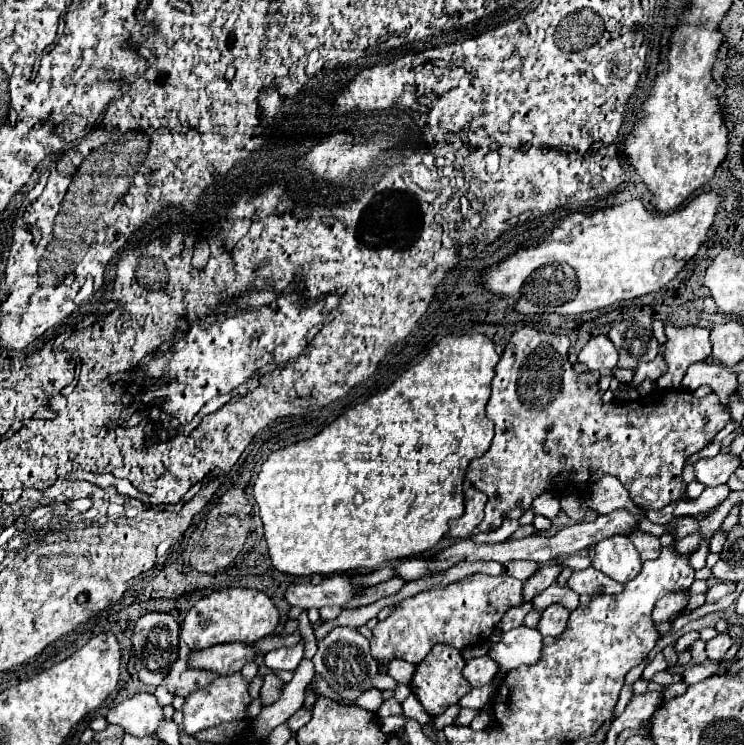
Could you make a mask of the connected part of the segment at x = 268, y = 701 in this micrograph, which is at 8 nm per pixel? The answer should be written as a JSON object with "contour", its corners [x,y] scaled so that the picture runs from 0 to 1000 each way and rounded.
{"contour":[[[360,903],[360,906],[355,909],[355,919],[352,919],[352,928],[349,928],[349,936],[352,936],[352,941],[355,941],[355,949],[358,949],[358,946],[366,946],[366,944],[376,936],[382,919],[384,919],[382,911],[374,909],[374,906],[368,906],[368,903]]]}

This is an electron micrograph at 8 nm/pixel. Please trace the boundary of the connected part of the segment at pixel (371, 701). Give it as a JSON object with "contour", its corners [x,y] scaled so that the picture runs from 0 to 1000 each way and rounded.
{"contour":[[[497,925],[497,928],[489,928],[481,938],[470,941],[470,946],[481,946],[481,949],[489,949],[495,954],[505,954],[511,946],[513,946],[513,930],[508,925]]]}

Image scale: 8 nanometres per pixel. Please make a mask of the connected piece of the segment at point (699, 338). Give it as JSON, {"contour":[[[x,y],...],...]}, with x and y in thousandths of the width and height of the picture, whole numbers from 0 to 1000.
{"contour":[[[895,434],[892,436],[892,444],[895,444],[895,460],[892,460],[892,485],[898,490],[895,501],[890,501],[890,506],[882,511],[887,522],[911,522],[914,519],[914,511],[922,501],[922,495],[935,487],[935,485],[949,485],[952,477],[957,474],[957,463],[954,463],[954,442],[946,442],[946,439],[933,439],[933,436],[903,436],[903,434]]]}

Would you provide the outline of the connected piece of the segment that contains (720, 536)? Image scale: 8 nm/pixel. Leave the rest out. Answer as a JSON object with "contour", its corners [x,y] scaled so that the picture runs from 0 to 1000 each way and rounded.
{"contour":[[[968,707],[968,710],[954,721],[954,729],[952,729],[954,742],[968,742],[968,740],[970,740],[970,732],[973,732],[973,726],[976,726],[976,721],[978,721],[978,715]]]}

